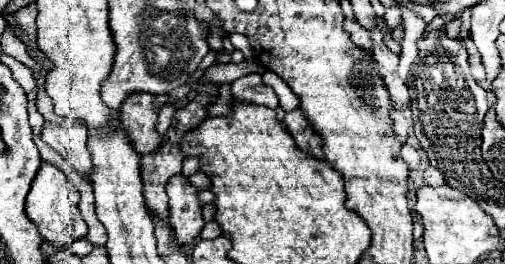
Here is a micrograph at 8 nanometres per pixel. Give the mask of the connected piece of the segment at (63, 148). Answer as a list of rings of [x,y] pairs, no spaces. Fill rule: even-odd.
[[[44,123],[44,133],[42,139],[56,149],[70,165],[78,169],[80,175],[88,175],[92,169],[90,161],[90,151],[86,147],[88,141],[88,131],[84,125],[74,125],[74,127],[62,127],[58,123]]]

